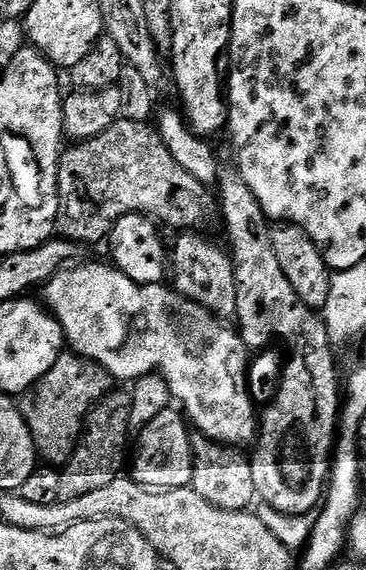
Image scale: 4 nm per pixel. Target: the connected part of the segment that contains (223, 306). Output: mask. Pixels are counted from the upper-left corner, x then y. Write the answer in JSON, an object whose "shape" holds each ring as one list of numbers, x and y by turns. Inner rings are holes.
{"shape":[[185,232,177,236,173,258,171,254,172,285,178,294,189,298,191,302,197,302,218,318,222,320,236,319,234,263,224,249,221,251,215,243,205,242,204,238,199,235,200,233,197,232]]}

